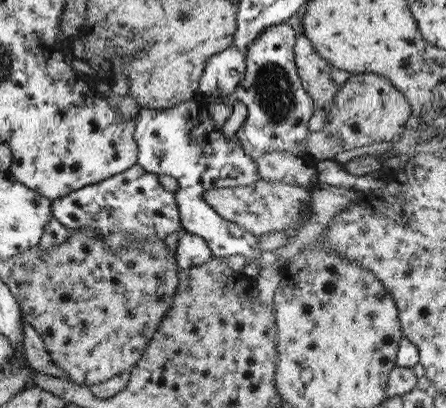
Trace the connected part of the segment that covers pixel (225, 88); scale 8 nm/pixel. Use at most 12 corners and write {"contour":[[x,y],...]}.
{"contour":[[234,47],[212,55],[198,96],[213,102],[243,81],[245,56]]}

